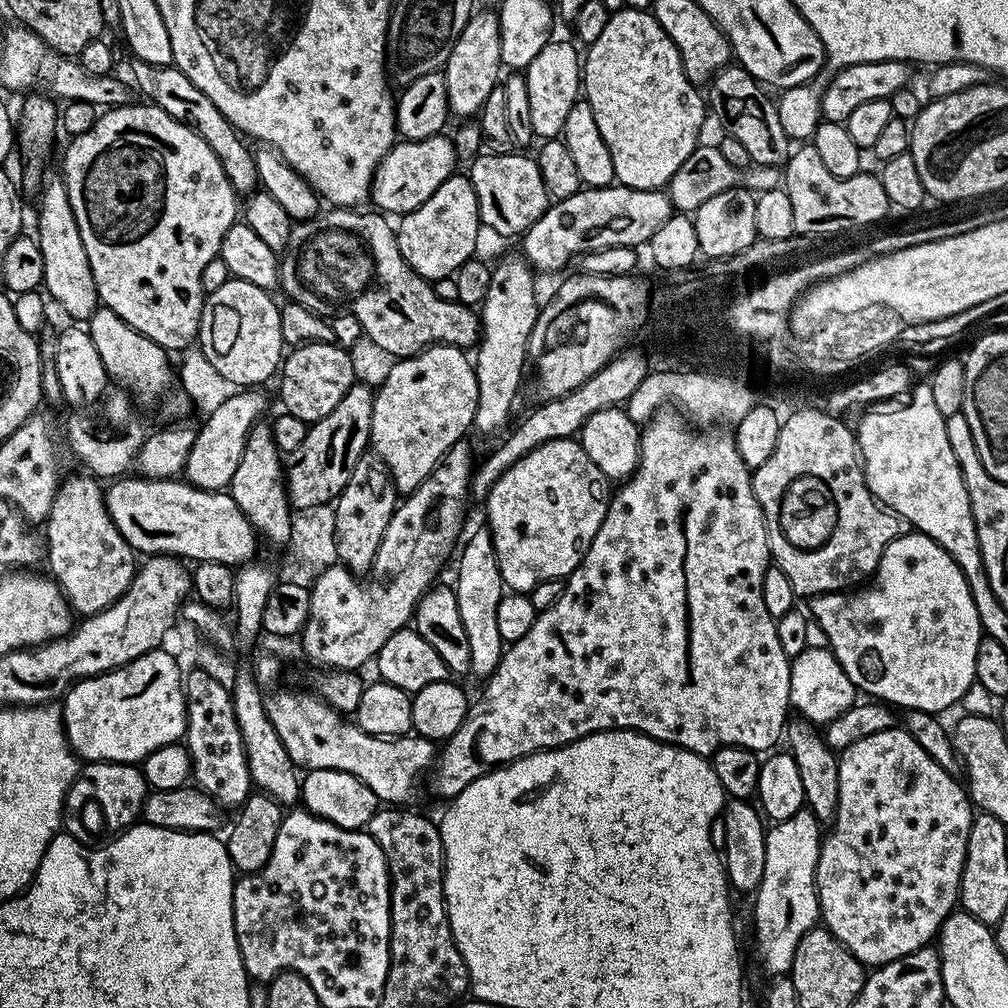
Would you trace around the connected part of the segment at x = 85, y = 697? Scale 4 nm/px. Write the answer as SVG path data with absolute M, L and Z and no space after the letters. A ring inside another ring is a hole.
M164 651L147 652L122 668L114 668L98 676L85 676L75 681L64 693L64 733L68 735L68 744L81 761L105 760L111 764L139 765L150 754L154 754L154 750L177 743L183 737L184 731L188 729L184 680L175 658Z

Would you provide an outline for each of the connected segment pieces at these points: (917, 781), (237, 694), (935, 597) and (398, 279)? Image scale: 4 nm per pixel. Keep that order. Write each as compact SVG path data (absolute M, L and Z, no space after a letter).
M903 727L887 728L878 734L870 734L870 738L862 738L862 742L854 742L854 746L843 749L839 753L838 766L838 802L836 813L830 821L832 833L823 837L818 866L816 867L816 893L820 899L820 920L823 927L854 954L865 966L881 966L894 962L904 955L914 954L924 945L931 945L934 937L944 925L944 919L957 907L960 898L960 879L966 862L966 846L970 838L970 826L974 819L974 805L969 793L956 781L953 773L947 772Z
M239 667L235 671L234 683L230 687L230 695L232 697L232 705L234 706L235 717L238 718L239 730L242 732L243 746L246 750L247 756L247 768L250 770L251 780L253 785L263 794L275 798L280 803L281 807L292 808L295 807L300 800L300 785L301 779L289 754L286 752L285 746L283 746L281 739L278 738L277 731L274 730L274 726L270 723L268 718L268 712L265 710L264 693L262 694L259 686L259 681L255 676L255 673L250 669Z
M912 530L886 546L874 579L864 587L827 592L810 600L811 619L820 623L828 639L827 647L838 658L842 670L846 670L850 682L861 693L869 692L872 695L869 697L900 710L913 708L941 714L951 704L959 705L966 690L977 683L975 656L978 654L982 629L978 610L974 610L974 598L970 598L970 586L966 586L966 578L954 558L950 558L950 554L946 554L946 550L942 550L942 546L938 546L938 542L929 536Z
M335 206L327 210L321 211L311 220L293 223L290 242L279 257L278 288L288 295L287 299L291 303L306 306L312 312L323 313L325 304L328 308L334 308L332 310L343 309L345 313L352 313L361 324L363 335L388 352L392 358L417 356L433 344L449 344L468 350L479 341L479 315L467 304L438 298L435 287L402 258L393 225L388 225L383 215L375 211L360 212L364 210Z

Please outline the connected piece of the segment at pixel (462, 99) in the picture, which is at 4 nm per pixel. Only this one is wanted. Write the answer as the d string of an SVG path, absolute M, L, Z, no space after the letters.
M497 11L474 12L450 52L443 68L447 104L453 117L466 120L477 115L490 92L498 86L501 74L501 28Z

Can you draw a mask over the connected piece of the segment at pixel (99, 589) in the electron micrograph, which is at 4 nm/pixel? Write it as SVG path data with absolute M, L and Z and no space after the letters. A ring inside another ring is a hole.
M83 475L72 476L69 480L67 477L61 483L50 506L46 529L51 575L73 613L91 618L105 612L128 589L136 576L138 556L110 518L104 501L105 489L99 488L91 475Z

